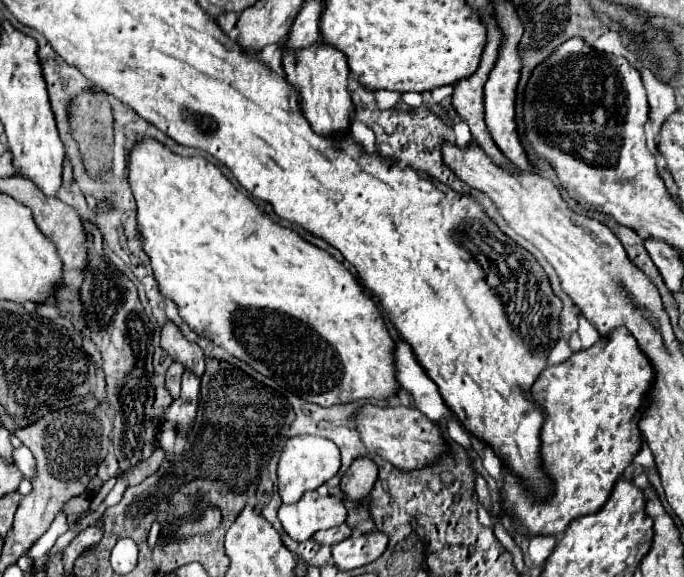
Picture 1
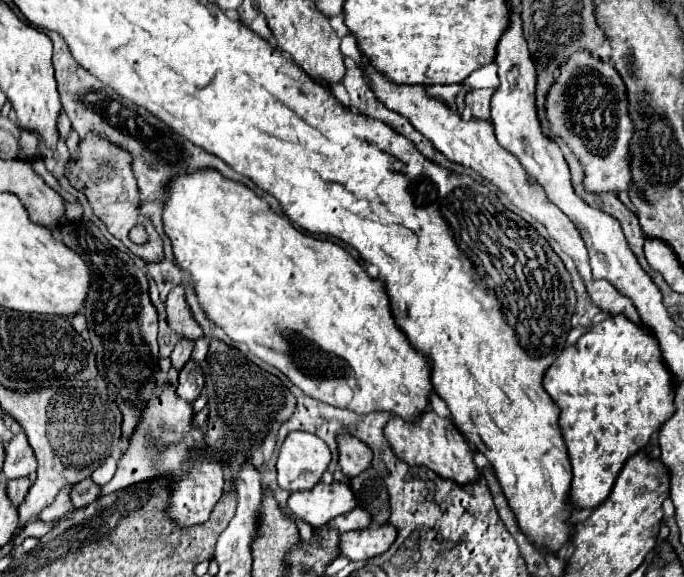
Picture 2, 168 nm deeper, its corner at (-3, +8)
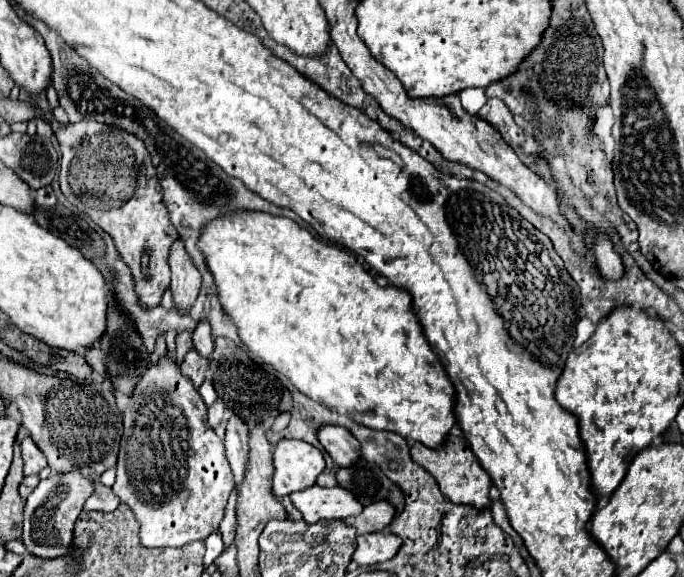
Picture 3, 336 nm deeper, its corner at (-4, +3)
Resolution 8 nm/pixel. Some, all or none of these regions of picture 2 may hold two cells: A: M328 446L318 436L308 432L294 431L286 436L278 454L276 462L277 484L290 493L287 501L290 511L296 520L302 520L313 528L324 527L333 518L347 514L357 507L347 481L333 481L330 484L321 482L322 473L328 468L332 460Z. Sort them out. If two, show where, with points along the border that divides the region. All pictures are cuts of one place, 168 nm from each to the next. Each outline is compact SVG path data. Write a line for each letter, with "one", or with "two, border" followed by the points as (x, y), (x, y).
A: two, border (320, 482), (318, 481), (307, 489), (299, 489), (290, 493)

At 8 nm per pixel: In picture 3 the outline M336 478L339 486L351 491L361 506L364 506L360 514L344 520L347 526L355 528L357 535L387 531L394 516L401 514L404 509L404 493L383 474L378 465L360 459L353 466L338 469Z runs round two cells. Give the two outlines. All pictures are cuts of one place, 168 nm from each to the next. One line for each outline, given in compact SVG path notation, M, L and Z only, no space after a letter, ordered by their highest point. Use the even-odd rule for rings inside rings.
M360 459L353 466L338 469L336 478L339 486L351 491L361 506L385 500L395 506L394 516L404 509L404 493L383 474L378 465Z
M382 500L364 506L362 512L356 516L346 518L347 526L354 527L357 535L387 531L388 525L394 518L395 506Z

